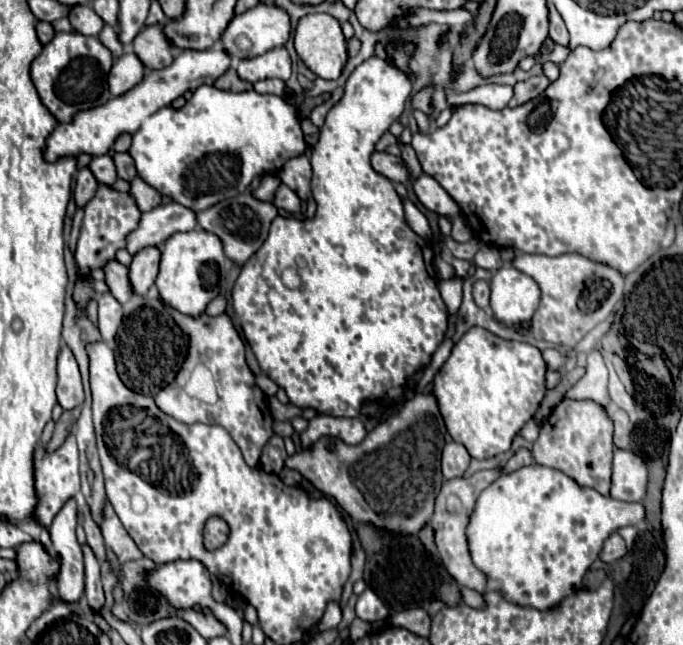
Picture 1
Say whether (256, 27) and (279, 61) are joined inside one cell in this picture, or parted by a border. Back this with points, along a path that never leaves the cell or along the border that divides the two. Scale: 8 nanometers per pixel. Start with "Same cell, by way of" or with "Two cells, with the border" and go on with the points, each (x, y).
Two cells, with the border (237, 60), (240, 58), (258, 57), (259, 55), (263, 55), (263, 53), (267, 53), (267, 51), (271, 51), (271, 49), (276, 49), (285, 46)

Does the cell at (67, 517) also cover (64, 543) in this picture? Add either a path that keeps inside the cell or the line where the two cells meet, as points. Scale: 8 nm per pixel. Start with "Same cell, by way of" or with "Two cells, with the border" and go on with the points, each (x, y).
Same cell, by way of (64, 530)

